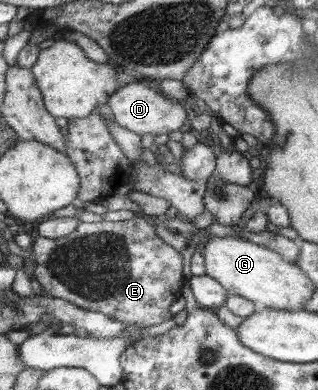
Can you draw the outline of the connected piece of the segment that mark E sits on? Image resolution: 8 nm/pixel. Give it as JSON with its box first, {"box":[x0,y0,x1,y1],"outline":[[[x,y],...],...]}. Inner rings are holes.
{"box":[31,216,184,326],"outline":[[[140,216],[124,221],[81,222],[68,236],[34,238],[31,248],[36,262],[34,276],[46,295],[70,301],[78,308],[105,313],[124,324],[152,326],[166,322],[172,318],[172,304],[180,299],[180,288],[184,282],[183,256],[156,234],[154,225]]]}

